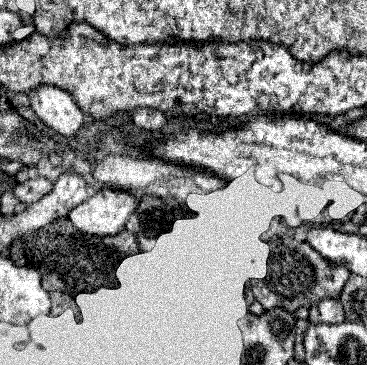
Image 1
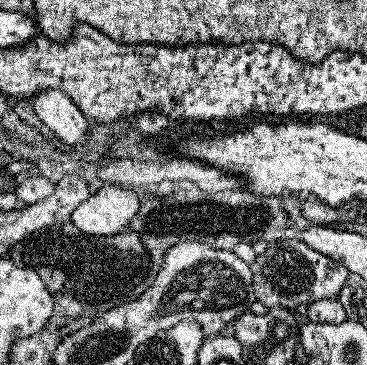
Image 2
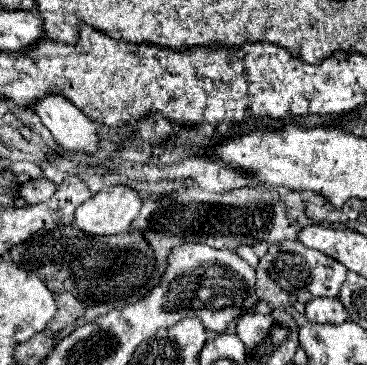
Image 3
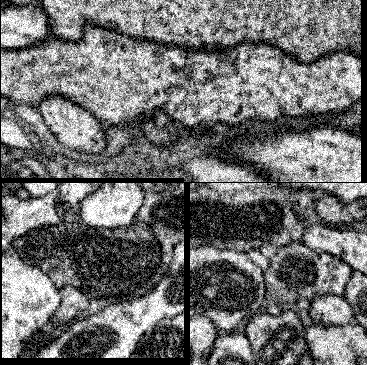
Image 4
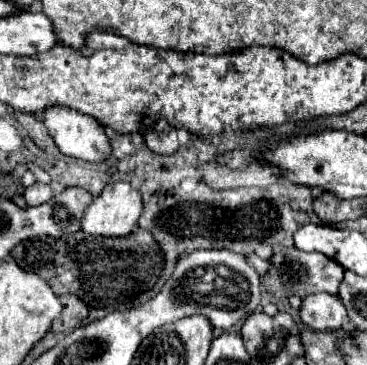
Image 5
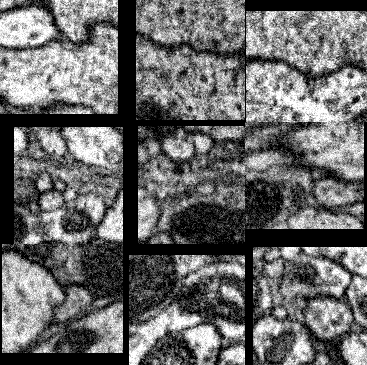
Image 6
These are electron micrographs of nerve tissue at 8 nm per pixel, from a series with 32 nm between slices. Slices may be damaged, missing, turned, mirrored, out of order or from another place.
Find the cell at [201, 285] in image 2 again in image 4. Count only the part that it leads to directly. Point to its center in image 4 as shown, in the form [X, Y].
[226, 286]

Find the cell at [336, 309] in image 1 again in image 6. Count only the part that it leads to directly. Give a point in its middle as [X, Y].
[328, 319]

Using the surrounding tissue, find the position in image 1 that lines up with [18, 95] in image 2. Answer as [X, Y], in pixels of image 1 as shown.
[18, 95]

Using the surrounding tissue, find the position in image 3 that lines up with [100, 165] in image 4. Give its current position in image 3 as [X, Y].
[100, 170]

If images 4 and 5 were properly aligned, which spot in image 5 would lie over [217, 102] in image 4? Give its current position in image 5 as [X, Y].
[223, 103]

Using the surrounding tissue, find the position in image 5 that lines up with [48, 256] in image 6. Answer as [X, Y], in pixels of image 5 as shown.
[47, 269]

